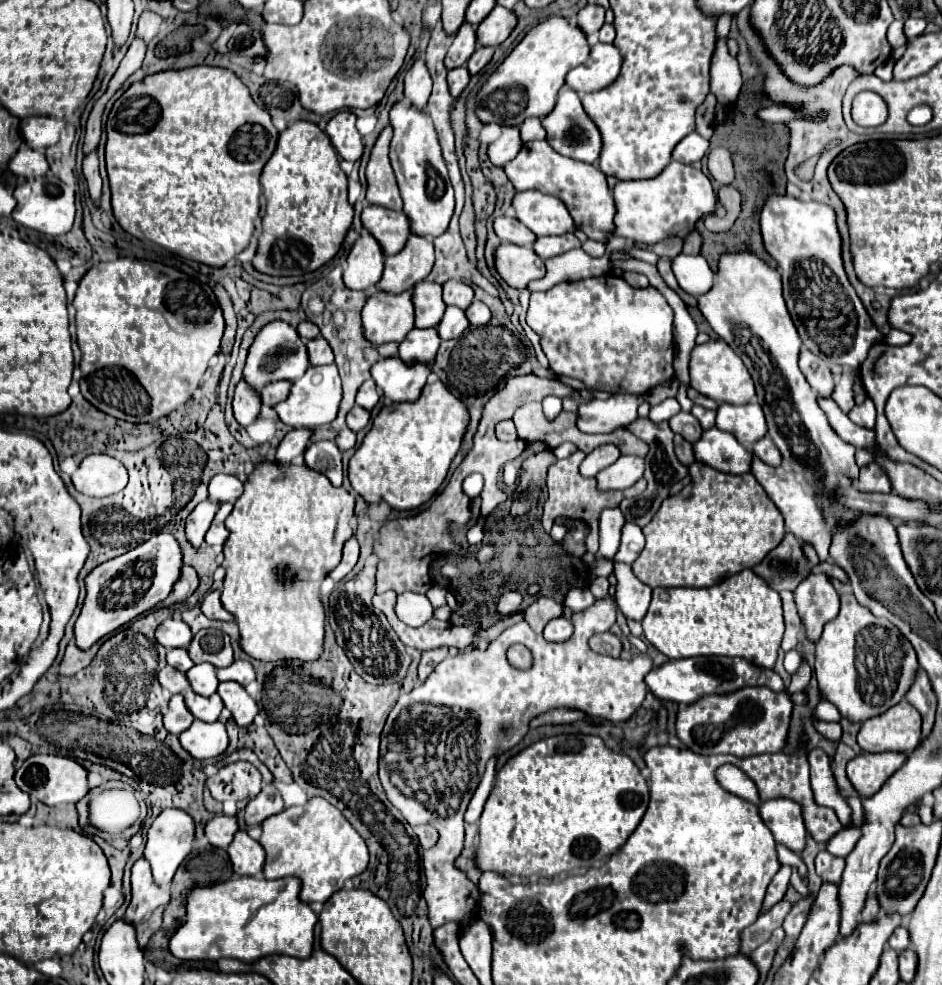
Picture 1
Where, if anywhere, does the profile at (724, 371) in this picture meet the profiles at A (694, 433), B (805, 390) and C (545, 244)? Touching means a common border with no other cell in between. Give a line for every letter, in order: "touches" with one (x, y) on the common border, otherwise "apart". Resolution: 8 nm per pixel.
A: apart
B: touches (743, 364)
C: apart

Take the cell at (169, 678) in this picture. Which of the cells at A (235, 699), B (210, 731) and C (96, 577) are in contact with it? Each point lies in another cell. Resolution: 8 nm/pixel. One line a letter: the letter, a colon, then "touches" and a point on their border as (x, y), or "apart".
A: apart
B: apart
C: apart

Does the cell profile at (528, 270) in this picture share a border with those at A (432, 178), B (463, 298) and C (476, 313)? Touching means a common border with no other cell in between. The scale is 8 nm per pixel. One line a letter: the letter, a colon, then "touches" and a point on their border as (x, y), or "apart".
A: apart
B: apart
C: apart

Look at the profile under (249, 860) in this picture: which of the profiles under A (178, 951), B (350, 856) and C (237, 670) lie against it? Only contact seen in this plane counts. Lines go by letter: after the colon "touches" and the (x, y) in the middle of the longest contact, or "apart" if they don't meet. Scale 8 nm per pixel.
A: touches (246, 875)
B: touches (265, 855)
C: apart

